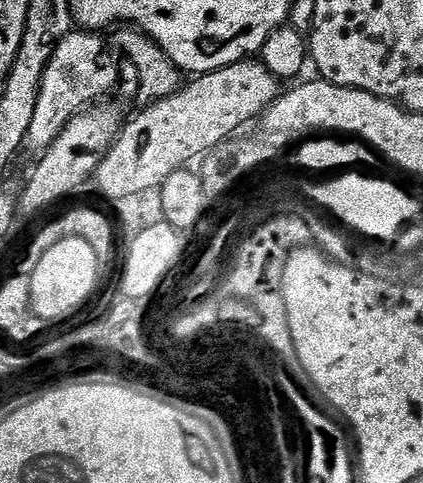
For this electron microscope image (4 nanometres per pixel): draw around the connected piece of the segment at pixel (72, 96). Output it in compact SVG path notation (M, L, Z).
M119 26L106 34L99 30L74 31L55 44L53 54L45 66L37 94L37 110L33 110L33 122L29 122L28 149L47 149L78 112L107 98L114 90L115 83L120 83L119 63L122 60L132 64L130 67L138 76L137 90L143 102L163 100L181 86L181 73L167 57L165 50L161 50L161 46L157 46L138 28Z

